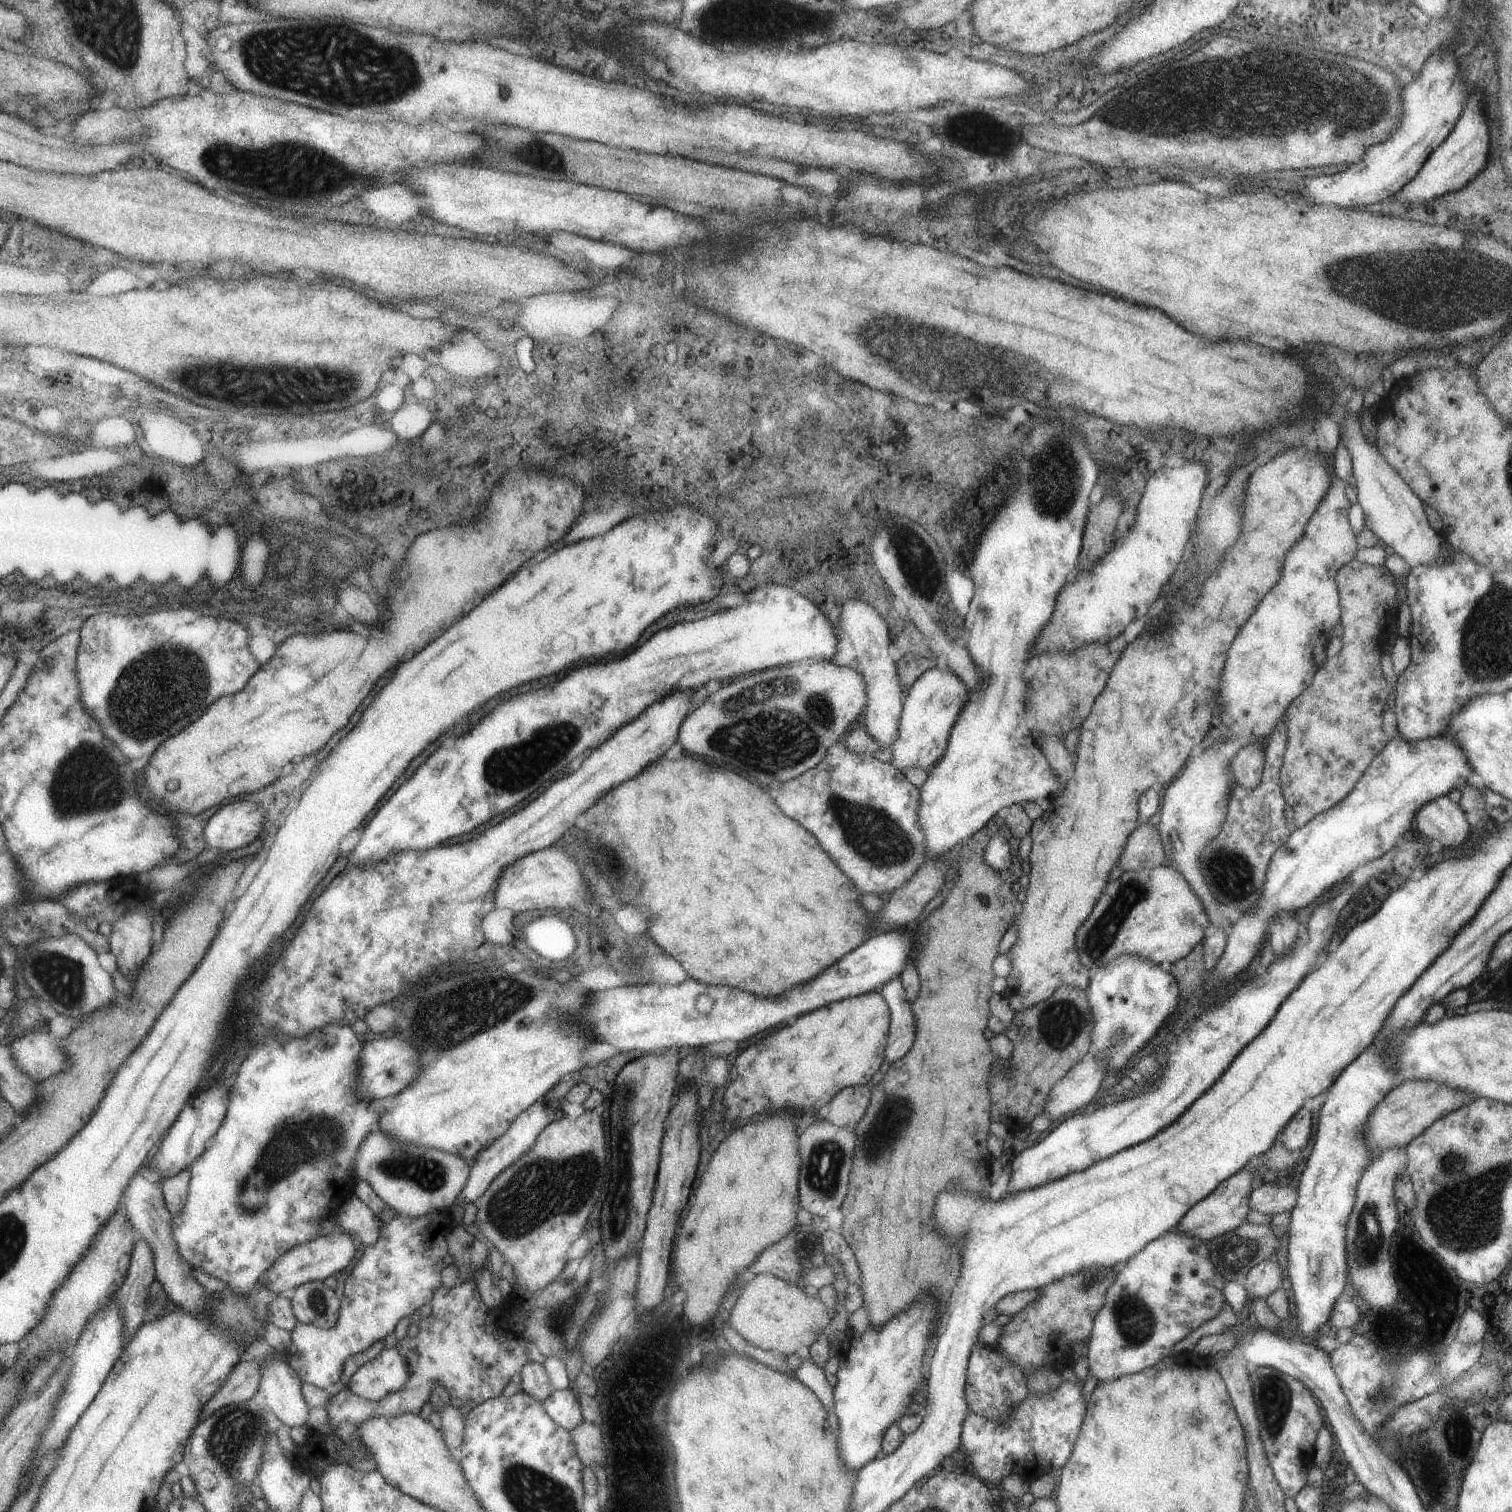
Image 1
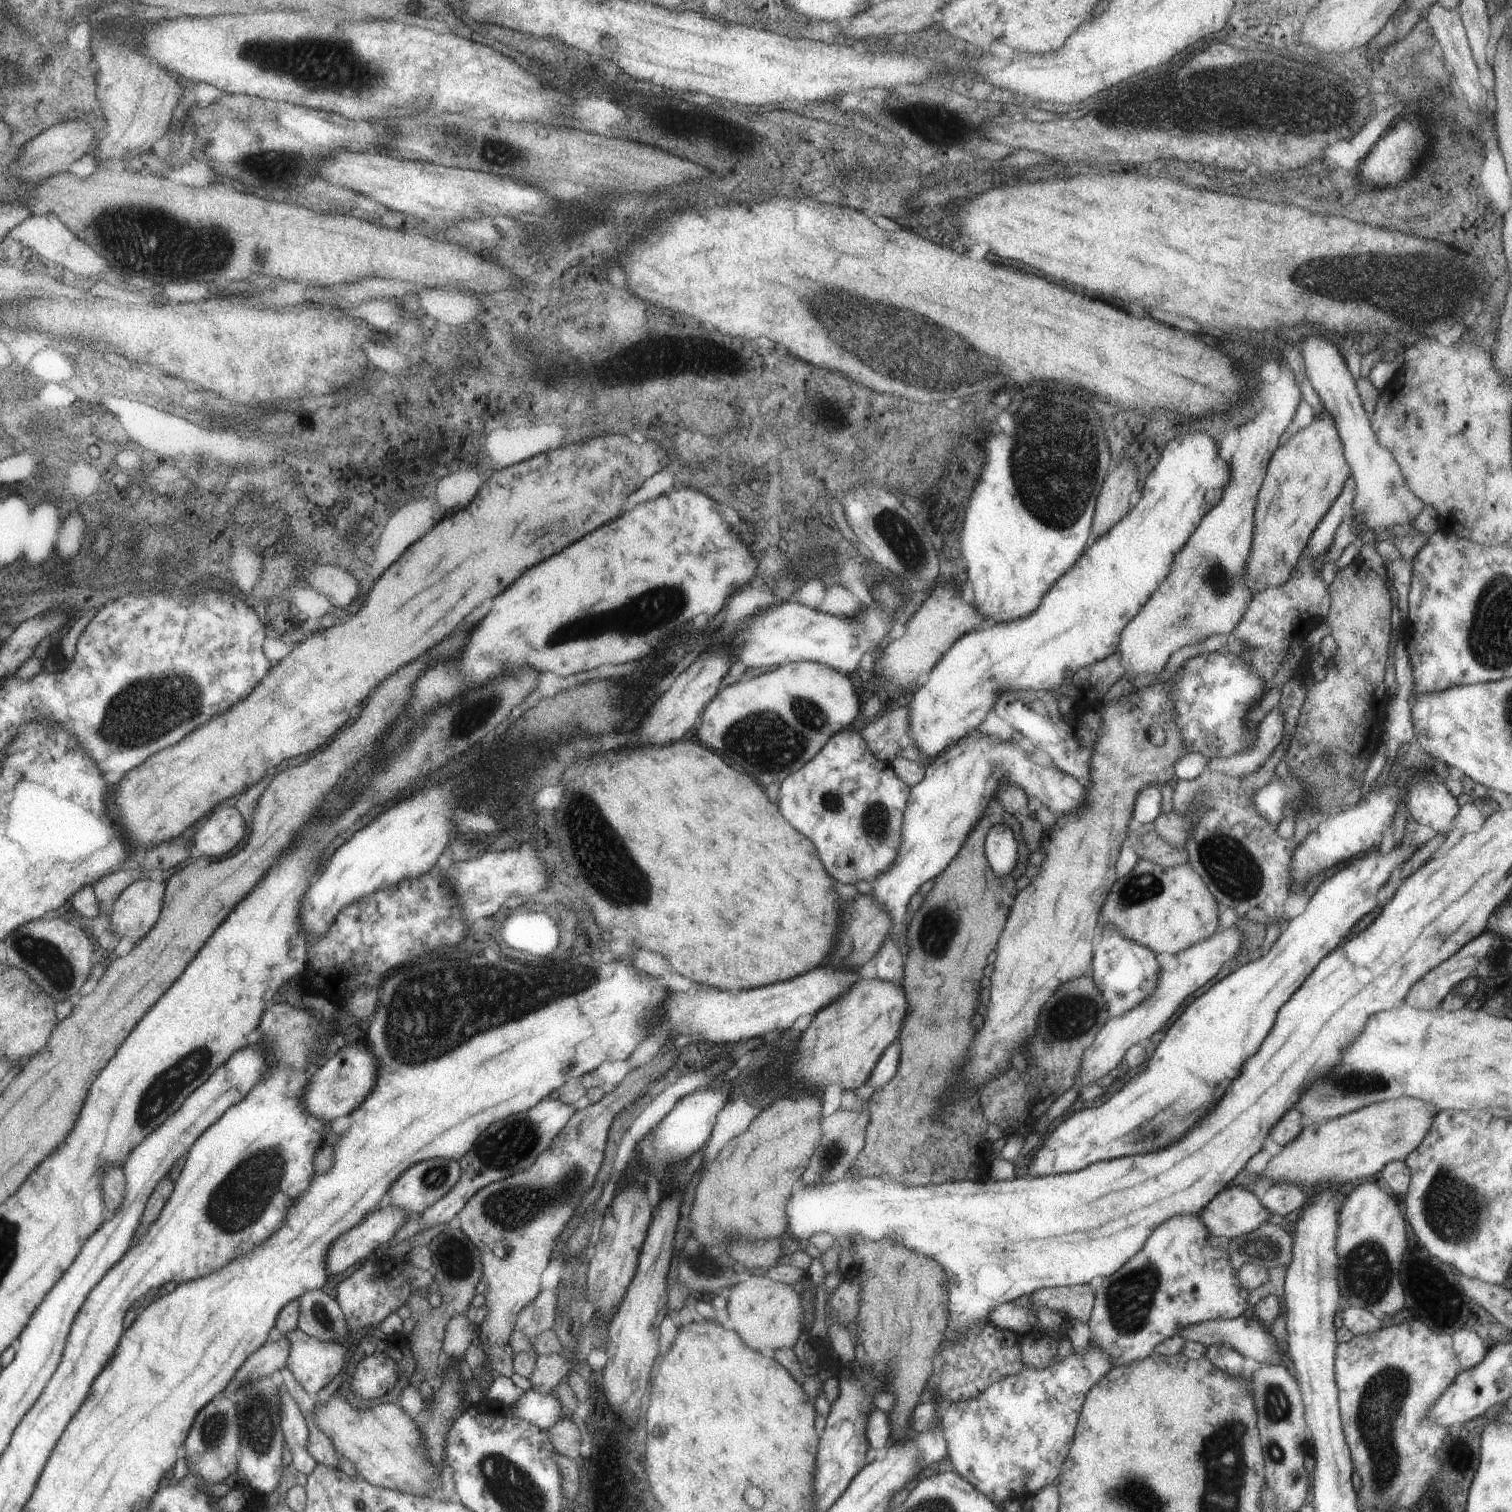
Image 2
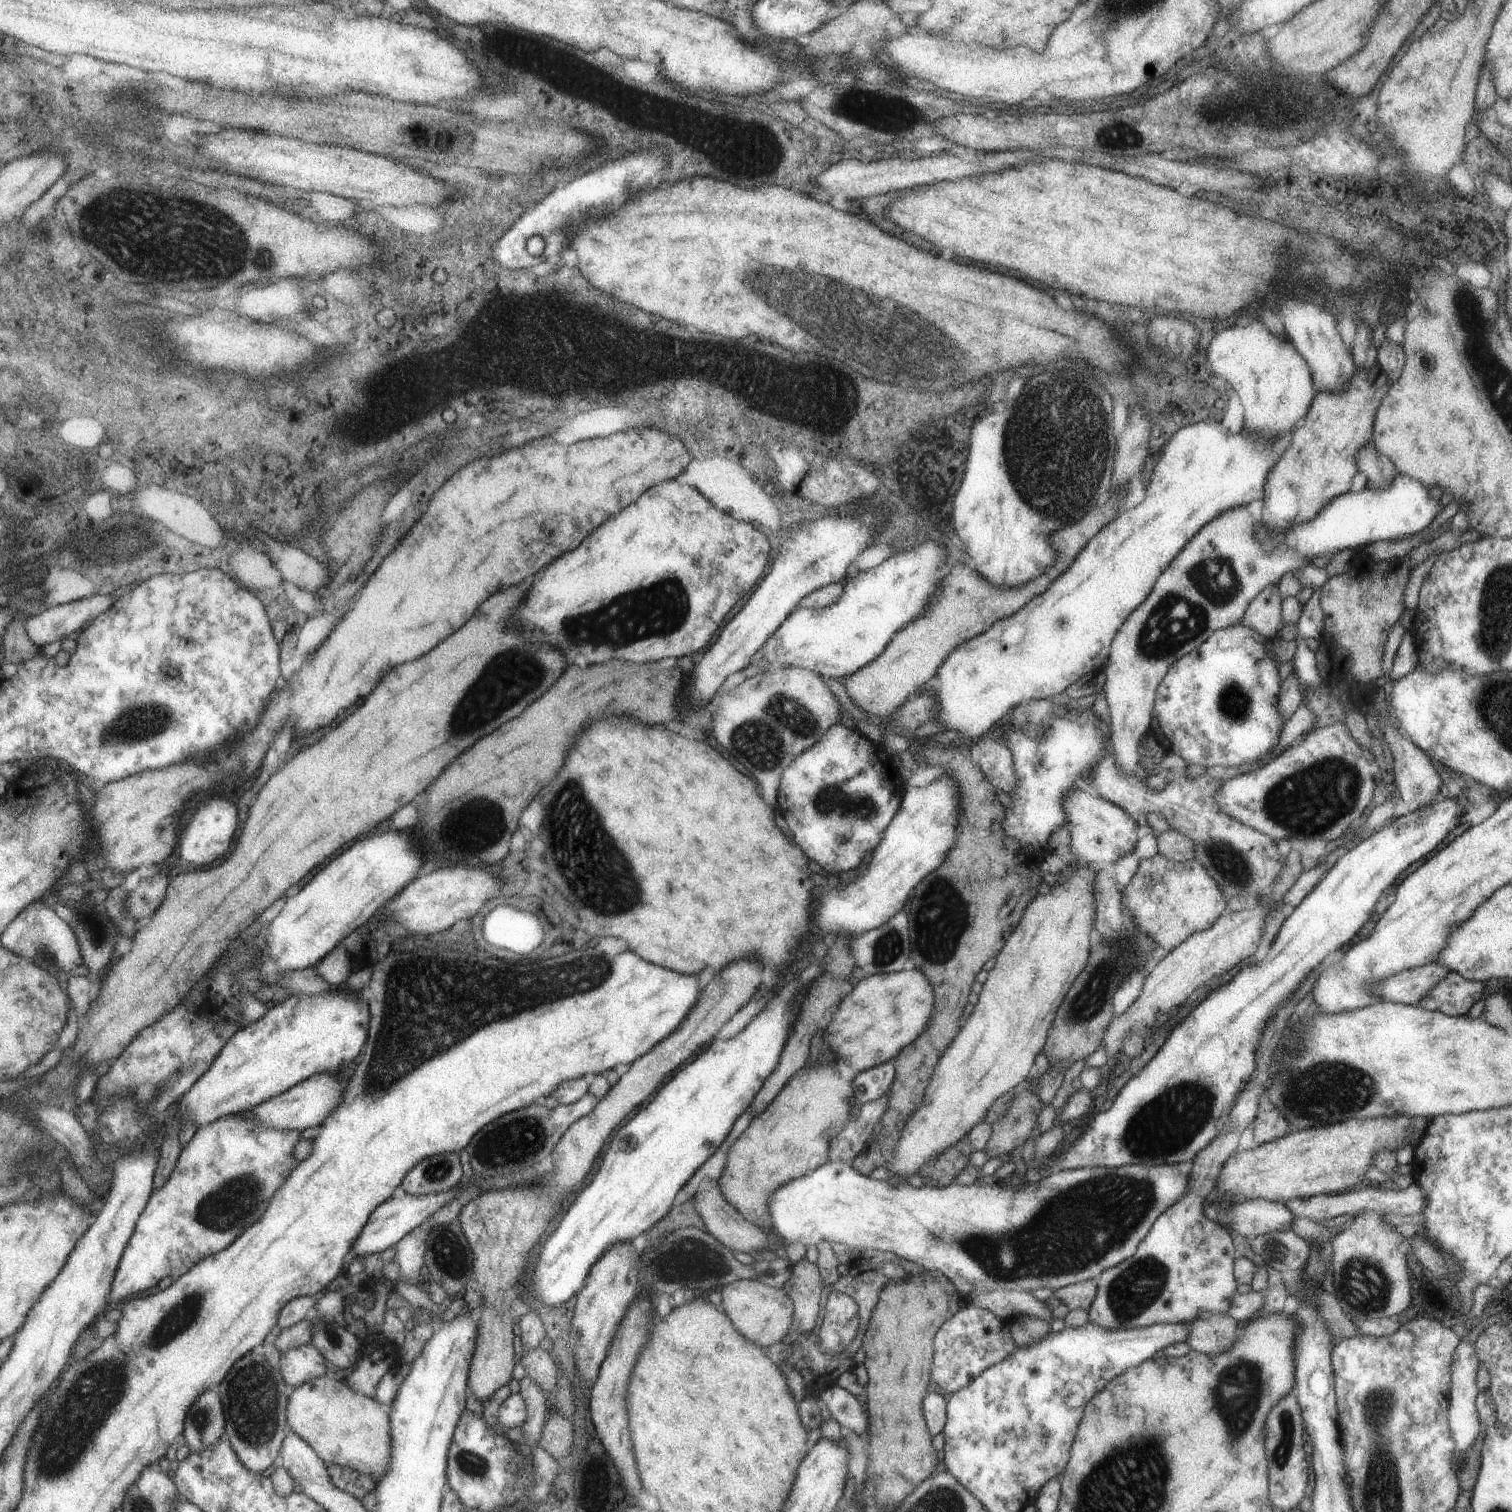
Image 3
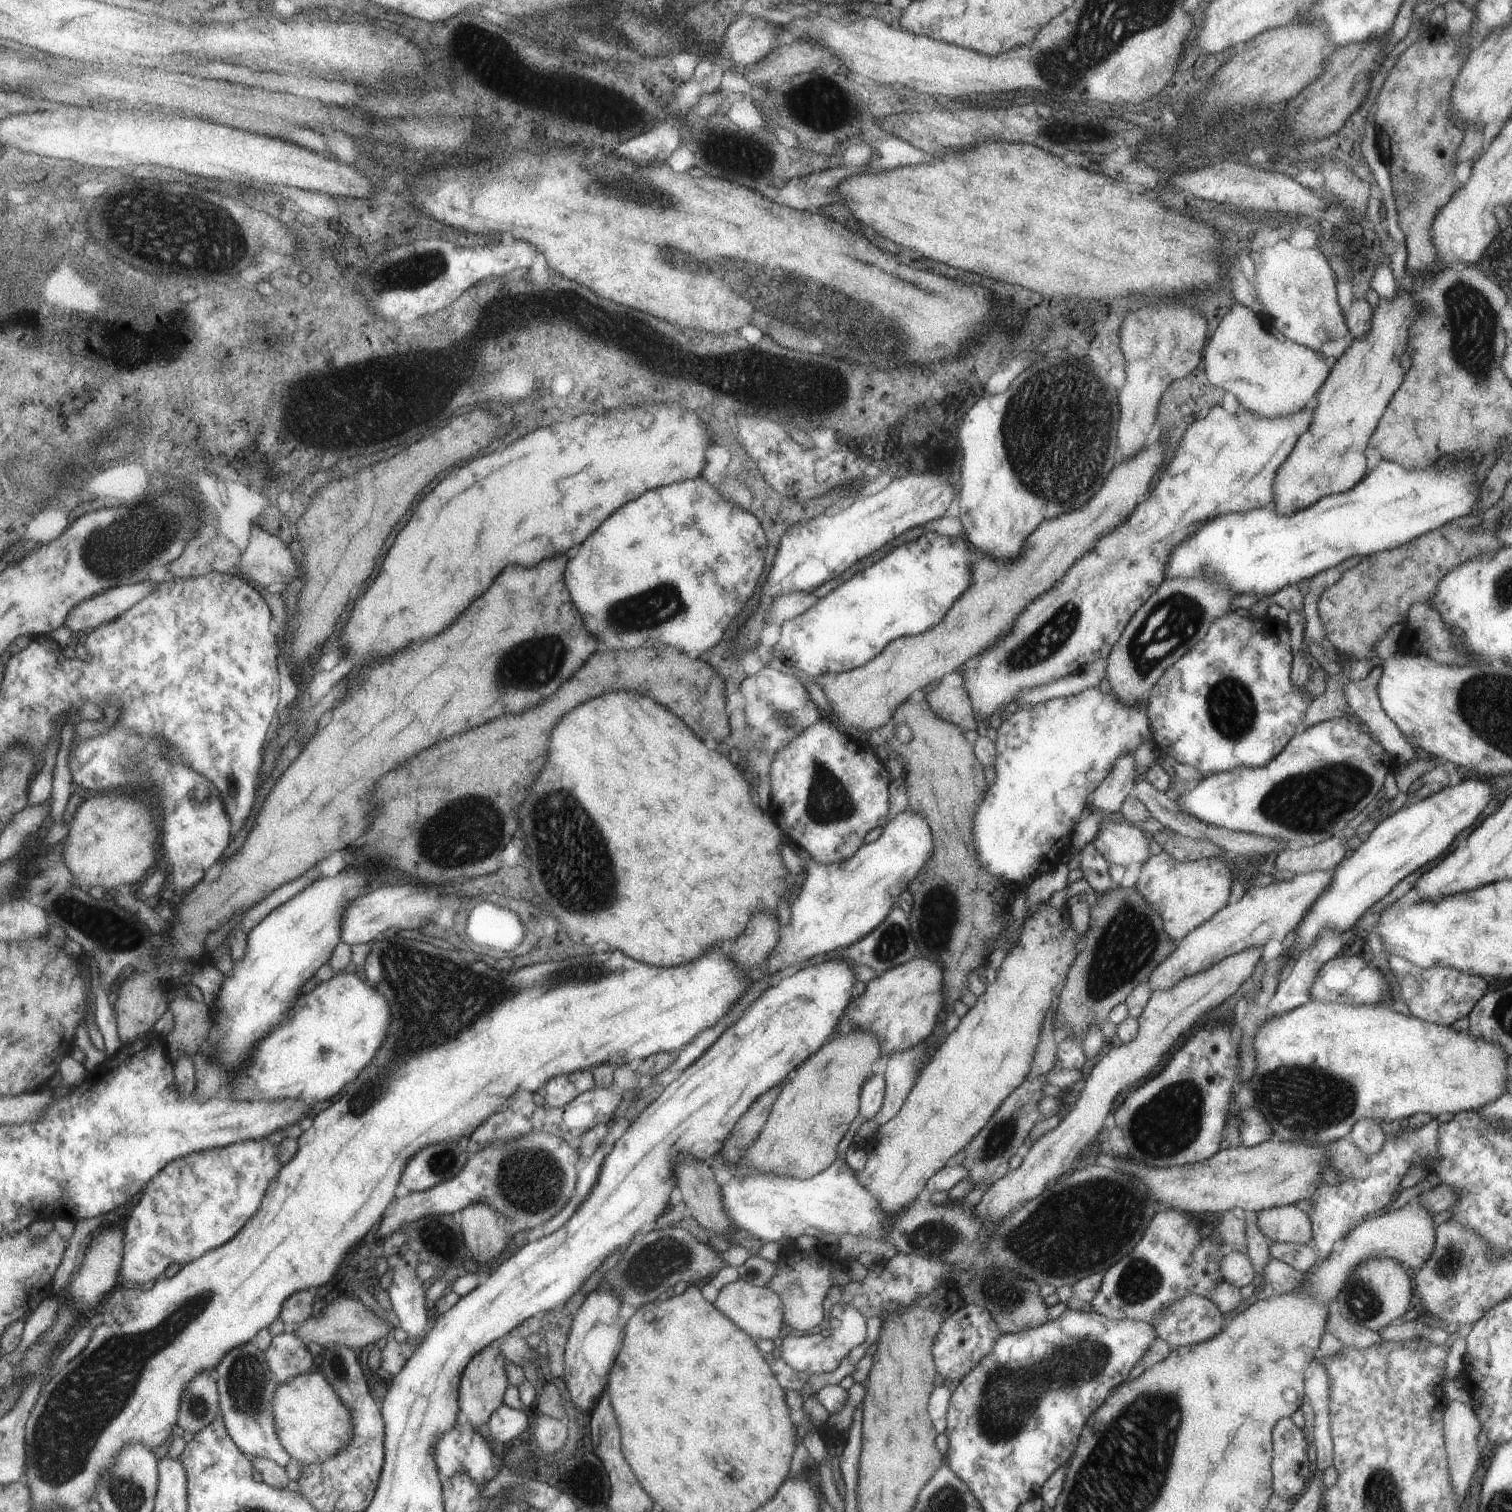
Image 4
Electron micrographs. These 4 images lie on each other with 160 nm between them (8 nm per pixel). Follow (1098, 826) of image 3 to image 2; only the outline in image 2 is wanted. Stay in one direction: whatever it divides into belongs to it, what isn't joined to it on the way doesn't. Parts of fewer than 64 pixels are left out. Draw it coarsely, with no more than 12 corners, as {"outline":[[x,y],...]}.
{"outline":[[961,737],[910,787],[872,897],[904,922],[1003,785],[1053,815],[1080,781],[1012,741]]}

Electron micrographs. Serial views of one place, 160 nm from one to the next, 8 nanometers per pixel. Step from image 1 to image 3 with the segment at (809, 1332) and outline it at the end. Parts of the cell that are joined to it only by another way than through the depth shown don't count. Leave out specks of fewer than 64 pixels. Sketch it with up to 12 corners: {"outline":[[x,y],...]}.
{"outline":[[738,1279],[718,1289],[733,1328],[757,1346],[791,1331],[778,1287]]}

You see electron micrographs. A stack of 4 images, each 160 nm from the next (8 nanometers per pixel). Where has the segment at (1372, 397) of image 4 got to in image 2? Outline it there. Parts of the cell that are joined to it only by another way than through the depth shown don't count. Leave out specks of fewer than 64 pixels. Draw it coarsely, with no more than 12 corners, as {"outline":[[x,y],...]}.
{"outline":[[1325,410],[1273,451],[1244,584],[1289,580],[1350,468]]}

